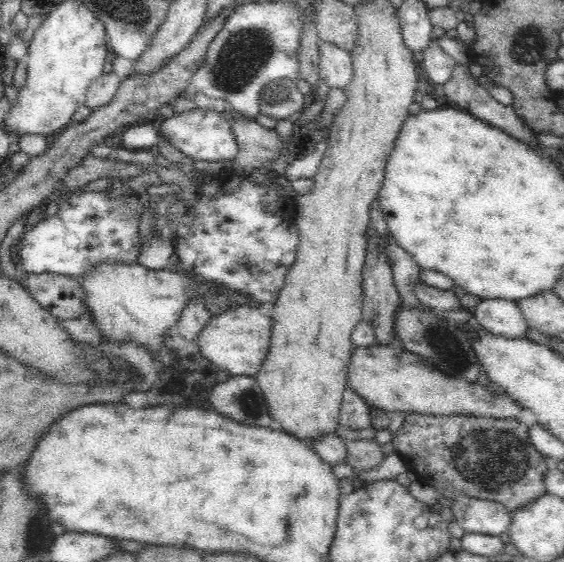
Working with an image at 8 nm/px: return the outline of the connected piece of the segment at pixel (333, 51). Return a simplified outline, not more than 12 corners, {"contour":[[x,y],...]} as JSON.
{"contour":[[318,45],[320,80],[343,90],[353,76],[350,53]]}

